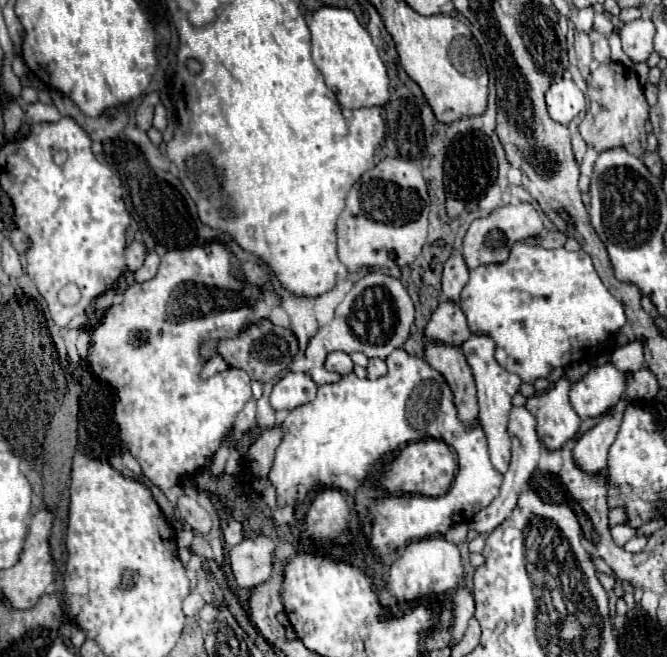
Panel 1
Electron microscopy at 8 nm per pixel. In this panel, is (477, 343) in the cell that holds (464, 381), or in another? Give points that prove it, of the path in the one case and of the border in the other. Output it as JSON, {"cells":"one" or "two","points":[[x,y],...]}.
{"cells":"two","points":[[460,347],[468,361],[468,366],[472,369],[476,383],[479,425]]}

